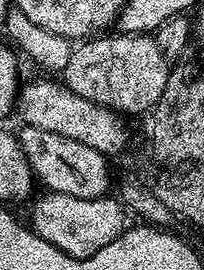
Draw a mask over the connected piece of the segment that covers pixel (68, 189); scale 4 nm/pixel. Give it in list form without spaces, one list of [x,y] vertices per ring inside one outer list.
[[[28,125],[21,129],[17,131],[18,142],[24,148],[24,156],[35,175],[46,184],[47,191],[81,198],[104,198],[111,193],[107,155],[96,152],[96,148],[88,148],[88,144],[80,144],[80,140],[68,140],[68,136],[56,132],[44,132]]]

